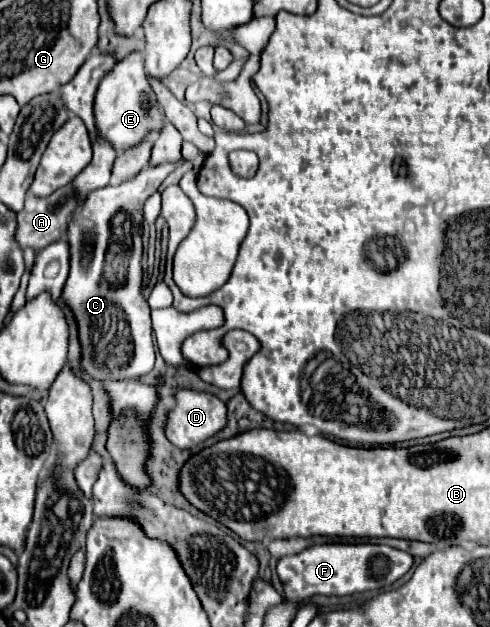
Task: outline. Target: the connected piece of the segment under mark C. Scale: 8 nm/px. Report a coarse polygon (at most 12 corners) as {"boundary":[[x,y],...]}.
{"boundary":[[180,164],[90,192],[62,300],[80,370],[154,366],[142,208]]}

